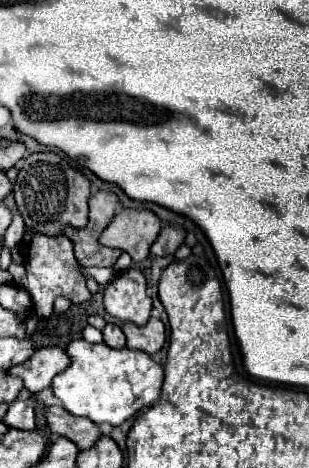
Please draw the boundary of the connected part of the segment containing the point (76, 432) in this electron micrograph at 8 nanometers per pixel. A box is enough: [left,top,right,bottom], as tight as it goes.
[45,405,101,449]

